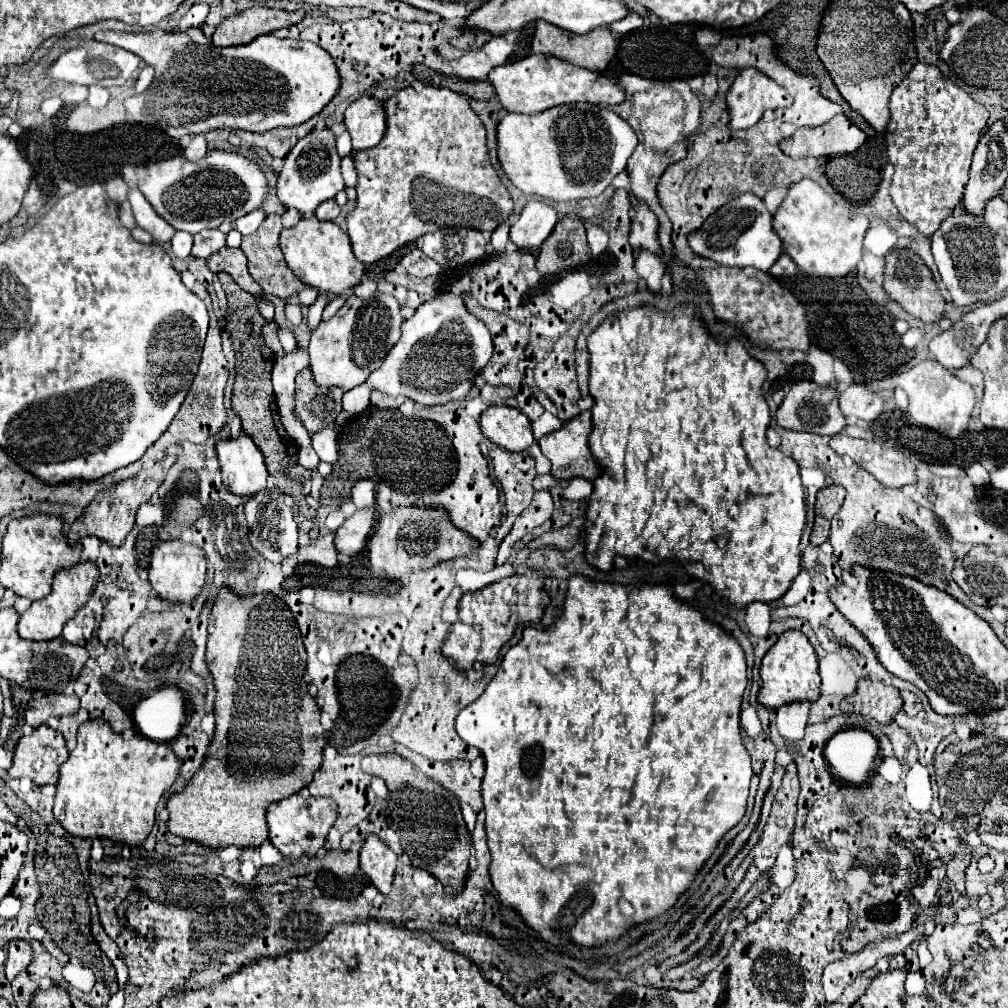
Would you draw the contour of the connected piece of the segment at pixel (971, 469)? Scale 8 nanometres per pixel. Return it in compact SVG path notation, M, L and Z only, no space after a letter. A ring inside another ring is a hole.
M979 462L972 463L967 469L966 473L974 486L980 487L989 484L990 474Z

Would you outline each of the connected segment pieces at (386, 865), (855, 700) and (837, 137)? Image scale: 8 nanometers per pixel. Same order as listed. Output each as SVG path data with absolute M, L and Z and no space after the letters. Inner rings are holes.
M374 834L366 836L360 850L360 870L370 878L380 894L388 894L396 870L396 854Z
M862 678L856 694L844 700L840 708L842 712L856 712L880 724L888 724L900 712L902 698L894 686L888 686L884 682L872 682L870 678Z
M844 114L816 128L798 128L790 138L782 140L782 152L792 158L806 156L838 156L856 152L866 140L866 134L854 126Z

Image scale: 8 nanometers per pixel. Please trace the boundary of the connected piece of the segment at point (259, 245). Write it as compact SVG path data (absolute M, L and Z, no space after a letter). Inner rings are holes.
M270 214L254 234L242 237L240 248L247 257L250 276L262 286L262 290L266 294L272 294L272 296L278 296L278 298L288 298L288 294L300 292L304 284L286 266L286 260L284 260L284 254L282 254L280 242L278 242L280 232L282 232L281 216ZM280 286L282 286L282 290L280 290Z

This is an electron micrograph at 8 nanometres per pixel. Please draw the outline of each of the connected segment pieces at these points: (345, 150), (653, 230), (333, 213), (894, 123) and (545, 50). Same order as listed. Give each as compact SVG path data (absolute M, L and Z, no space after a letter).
M344 132L344 134L340 134L340 136L336 138L336 150L338 150L340 158L344 158L344 156L350 154L352 144L350 144L350 134L348 134L348 132Z
M644 202L634 204L630 246L634 250L648 250L658 256L662 254L662 246L658 242L658 218Z
M328 200L328 202L322 202L318 208L316 208L316 218L322 220L322 222L334 222L340 214L340 206L336 204L336 200Z
M916 64L894 88L890 112L892 120L886 128L888 162L894 166L890 196L902 218L930 238L962 198L972 156L990 114L930 64Z
M536 22L536 32L532 40L532 54L548 54L560 60L566 60L570 64L588 68L592 72L602 72L612 61L617 53L617 41L610 34L608 28L596 28L584 36L572 34L568 30L560 30L548 22Z

